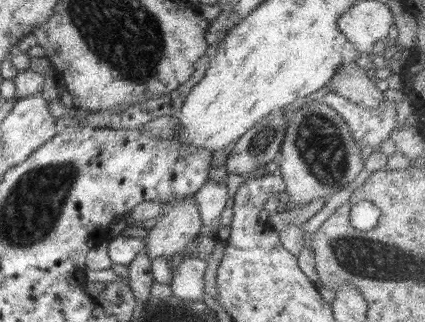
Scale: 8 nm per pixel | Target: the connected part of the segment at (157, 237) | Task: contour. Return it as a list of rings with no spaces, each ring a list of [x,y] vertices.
[[[193,194],[187,198],[181,198],[156,218],[156,225],[146,234],[145,250],[149,259],[173,257],[192,248],[203,225],[206,224],[192,197]]]

